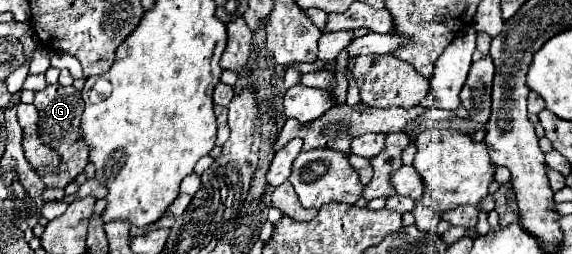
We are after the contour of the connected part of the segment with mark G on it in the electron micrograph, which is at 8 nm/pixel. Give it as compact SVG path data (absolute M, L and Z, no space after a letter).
M59 83L47 85L43 91L35 93L35 107L39 111L39 123L37 123L37 135L41 143L49 145L59 157L59 171L45 171L41 175L41 181L45 183L45 189L63 189L65 185L73 183L75 177L85 169L87 165L87 149L85 143L81 143L81 115L83 115L83 103L81 93L71 87L61 87Z

